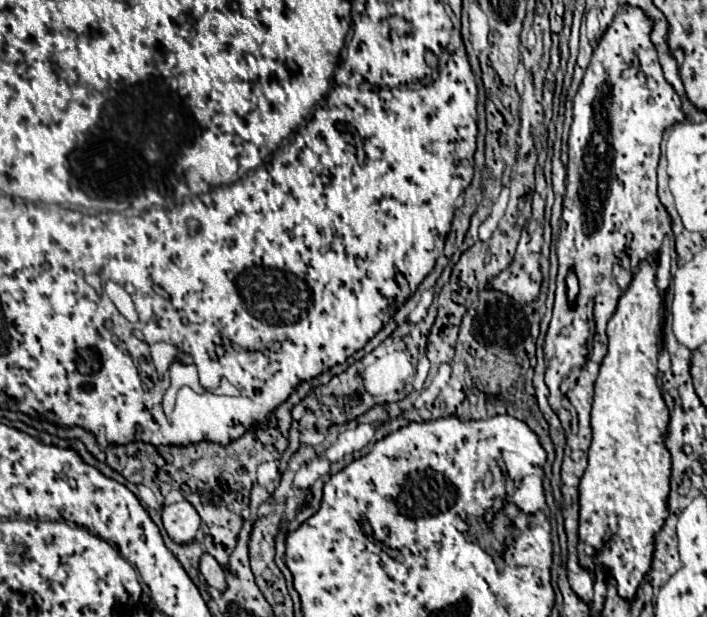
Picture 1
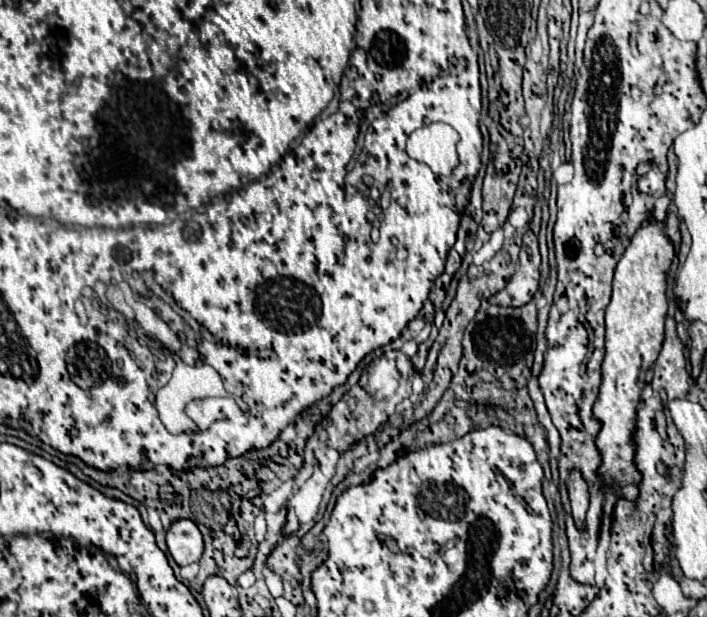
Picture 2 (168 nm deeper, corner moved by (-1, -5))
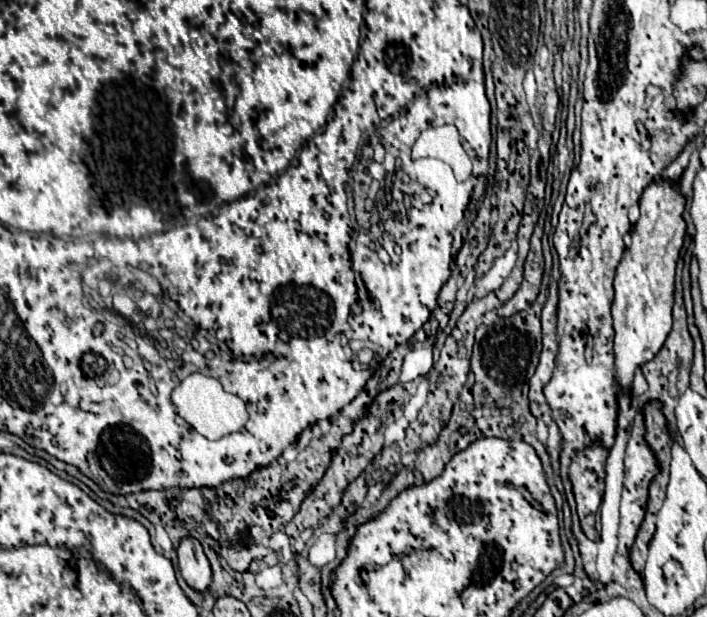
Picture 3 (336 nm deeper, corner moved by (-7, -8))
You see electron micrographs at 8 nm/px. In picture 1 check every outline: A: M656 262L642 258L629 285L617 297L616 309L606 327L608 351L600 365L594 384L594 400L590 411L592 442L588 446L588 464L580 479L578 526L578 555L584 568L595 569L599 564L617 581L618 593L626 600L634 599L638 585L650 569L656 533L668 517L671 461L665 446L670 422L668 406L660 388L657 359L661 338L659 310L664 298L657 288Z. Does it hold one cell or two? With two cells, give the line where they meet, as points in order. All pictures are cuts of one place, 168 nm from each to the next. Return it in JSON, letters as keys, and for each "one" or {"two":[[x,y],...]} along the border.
{"A":"one"}

